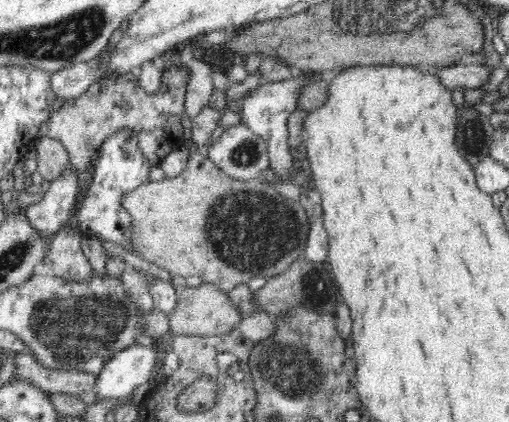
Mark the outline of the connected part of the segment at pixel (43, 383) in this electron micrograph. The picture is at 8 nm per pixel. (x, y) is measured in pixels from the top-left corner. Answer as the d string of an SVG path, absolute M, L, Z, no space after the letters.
M28 352L18 353L16 363L16 380L26 380L46 394L72 394L86 404L100 402L96 393L97 376L86 372L64 372L45 368Z

